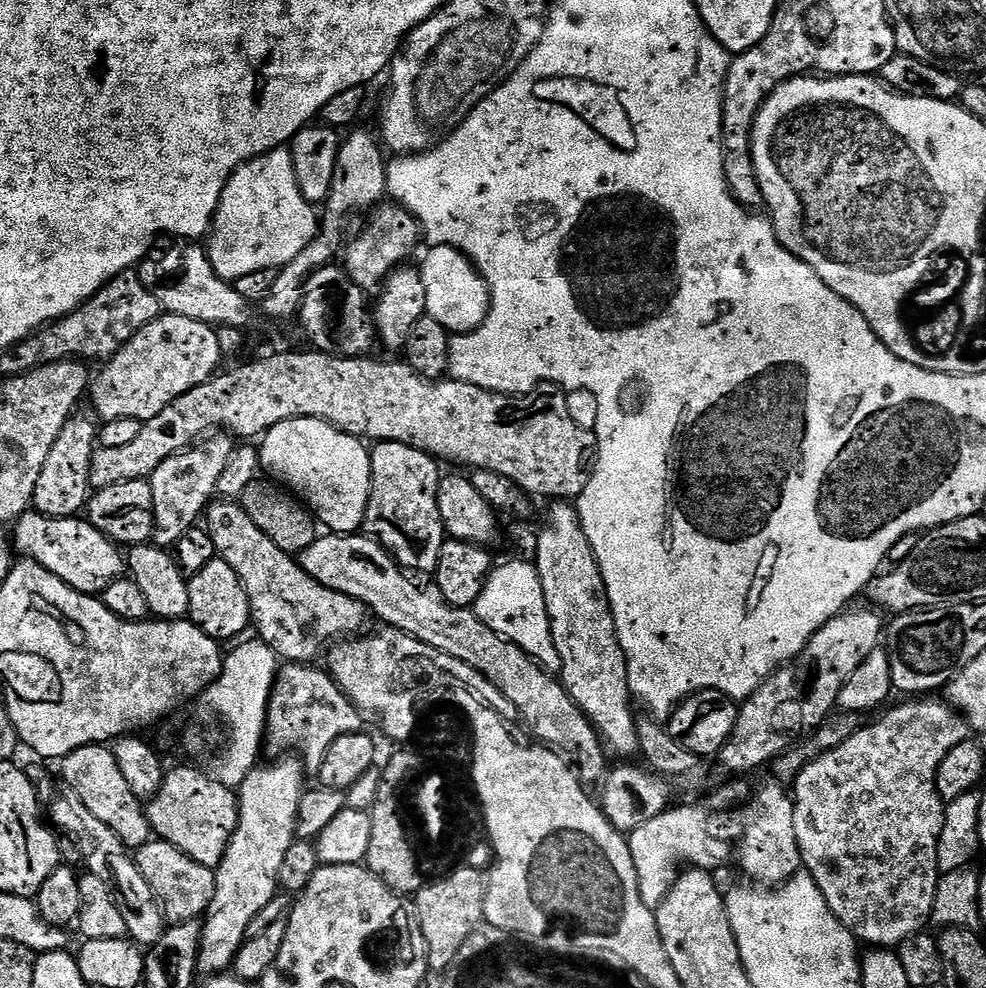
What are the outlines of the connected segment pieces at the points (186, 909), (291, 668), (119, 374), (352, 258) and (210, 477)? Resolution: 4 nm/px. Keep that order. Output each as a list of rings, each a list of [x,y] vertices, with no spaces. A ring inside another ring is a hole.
[[[153,838],[135,853],[135,862],[142,870],[146,882],[159,900],[165,917],[172,924],[184,924],[187,920],[200,920],[207,913],[216,893],[216,874],[213,869],[194,862],[182,850],[170,846],[165,840]]]
[[[285,663],[278,673],[268,703],[268,727],[266,752],[272,758],[292,754],[297,748],[299,759],[309,773],[318,774],[326,762],[328,751],[334,742],[365,727],[365,713],[356,707],[340,684],[323,667],[307,664]]]
[[[161,314],[149,324],[142,326],[125,344],[115,352],[112,359],[103,365],[100,373],[95,373],[90,384],[91,411],[101,421],[118,418],[134,418],[146,421],[162,414],[170,402],[174,402],[182,394],[194,390],[199,384],[205,384],[217,375],[221,367],[222,355],[216,337],[216,328],[211,324],[203,324],[194,318],[182,318],[171,314]]]
[[[380,202],[367,213],[368,225],[346,244],[343,253],[346,274],[360,289],[376,290],[383,284],[385,277],[395,268],[401,267],[404,260],[419,244],[422,244],[422,229],[407,208],[395,202]]]
[[[212,434],[195,443],[187,452],[179,452],[158,470],[150,478],[152,493],[154,494],[154,508],[156,514],[156,534],[154,543],[156,547],[165,550],[171,549],[186,534],[186,530],[197,527],[196,520],[205,515],[210,501],[217,495],[218,480],[222,478],[222,472],[226,470],[228,459],[234,451],[234,440],[228,434]]]

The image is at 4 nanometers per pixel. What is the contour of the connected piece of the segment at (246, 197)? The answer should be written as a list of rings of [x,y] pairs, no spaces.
[[[287,147],[275,148],[264,156],[255,156],[241,164],[226,182],[220,195],[220,204],[210,229],[210,239],[206,251],[214,270],[222,279],[234,282],[242,274],[254,274],[254,270],[275,268],[280,270],[292,259],[298,258],[306,246],[318,235],[317,209],[298,190],[298,178],[294,174],[292,153]]]

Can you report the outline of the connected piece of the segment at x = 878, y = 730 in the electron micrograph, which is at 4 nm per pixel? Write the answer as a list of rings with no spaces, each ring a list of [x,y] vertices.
[[[920,698],[917,704],[902,704],[894,709],[889,716],[873,722],[869,728],[857,727],[856,731],[844,744],[832,748],[829,752],[819,753],[800,771],[794,781],[794,834],[798,834],[798,850],[803,871],[808,872],[814,882],[818,882],[818,890],[826,898],[832,913],[846,926],[846,930],[856,937],[857,941],[868,943],[880,950],[892,950],[906,938],[923,933],[927,924],[932,920],[932,907],[936,891],[940,885],[942,875],[938,866],[938,842],[942,838],[942,826],[944,825],[944,809],[946,802],[938,794],[936,789],[936,775],[938,766],[942,766],[942,758],[950,754],[963,740],[969,739],[970,727],[968,721],[947,703],[938,704],[934,698]]]

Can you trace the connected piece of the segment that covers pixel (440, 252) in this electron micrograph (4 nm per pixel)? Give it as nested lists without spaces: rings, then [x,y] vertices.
[[[433,244],[427,250],[429,252],[425,254],[424,261],[419,261],[418,264],[422,274],[422,286],[426,288],[425,313],[432,316],[434,322],[441,324],[450,334],[475,332],[478,325],[485,318],[488,305],[487,284],[481,279],[476,265],[463,252],[459,252],[454,246],[449,244]]]

